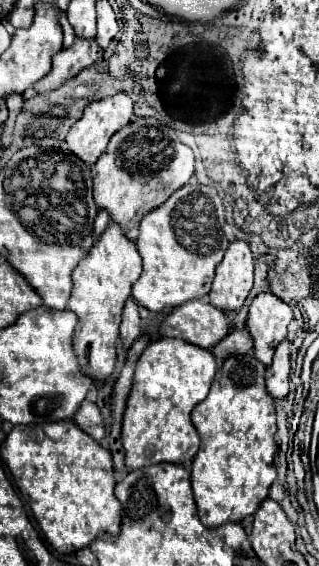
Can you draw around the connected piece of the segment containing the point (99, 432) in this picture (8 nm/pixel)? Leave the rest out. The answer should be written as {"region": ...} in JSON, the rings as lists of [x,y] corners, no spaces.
{"region":[[[83,400],[81,408],[75,412],[73,420],[83,432],[87,432],[97,442],[105,436],[105,424],[103,424],[103,418],[101,418],[101,412],[99,412],[97,404],[93,404],[89,400]]]}

